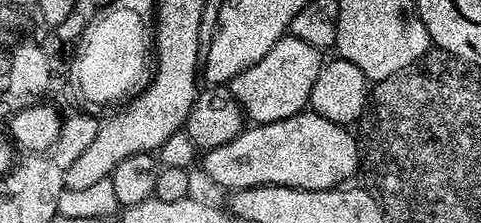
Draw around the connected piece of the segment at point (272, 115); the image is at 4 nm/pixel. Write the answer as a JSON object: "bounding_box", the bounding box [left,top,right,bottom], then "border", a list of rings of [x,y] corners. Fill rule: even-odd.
{"bounding_box":[228,33,323,124],"border":[[[287,33],[282,39],[275,41],[275,45],[267,49],[266,55],[255,61],[255,65],[229,80],[228,89],[242,112],[254,124],[283,121],[309,107],[311,89],[319,78],[323,62],[321,55],[322,48],[307,45],[307,41],[299,41],[299,37]]]}

